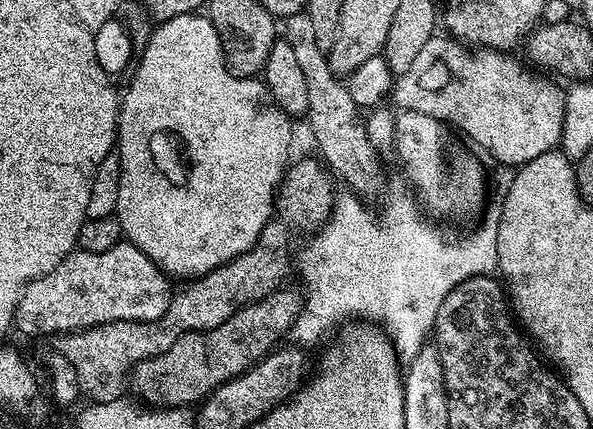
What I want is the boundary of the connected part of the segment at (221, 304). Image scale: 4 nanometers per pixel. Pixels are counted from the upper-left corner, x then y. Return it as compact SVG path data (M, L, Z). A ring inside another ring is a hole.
M301 159L298 163L293 161L288 164L277 192L275 214L263 233L259 233L255 245L251 245L249 251L235 256L229 263L192 280L182 295L181 292L174 294L162 319L155 323L111 321L87 327L84 331L56 336L56 350L67 357L67 361L71 361L78 392L82 396L86 395L86 400L106 403L122 398L124 391L121 390L124 387L126 390L127 380L136 363L166 351L183 333L206 331L223 325L223 321L227 321L227 317L231 317L238 309L259 302L284 284L281 282L285 279L285 269L291 265L293 238L301 234L304 236L310 228L320 224L333 210L335 202L334 180L326 164L314 159Z

